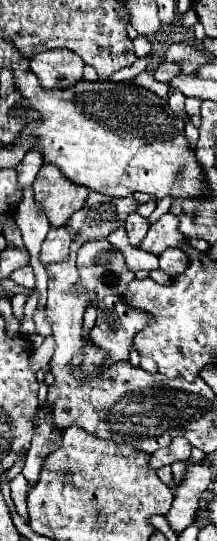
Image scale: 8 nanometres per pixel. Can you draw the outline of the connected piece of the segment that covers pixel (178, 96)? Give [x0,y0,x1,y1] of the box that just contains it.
[168,91,189,121]

